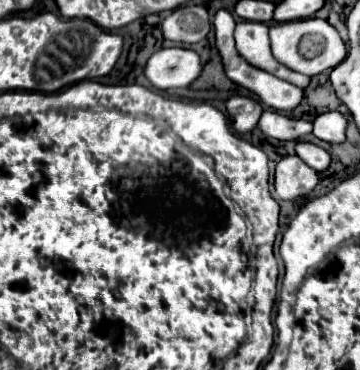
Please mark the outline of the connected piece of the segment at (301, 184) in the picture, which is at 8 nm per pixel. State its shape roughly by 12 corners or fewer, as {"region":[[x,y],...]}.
{"region":[[299,156],[277,162],[275,194],[307,196],[319,176]]}

